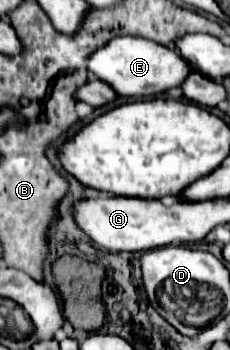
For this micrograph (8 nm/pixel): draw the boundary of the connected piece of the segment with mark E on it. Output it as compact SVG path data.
M115 37L107 45L99 47L89 63L89 71L97 75L99 79L107 81L119 95L125 97L151 97L165 93L167 89L181 87L187 75L191 73L191 67L175 49L169 49L161 43L143 39L143 37Z

